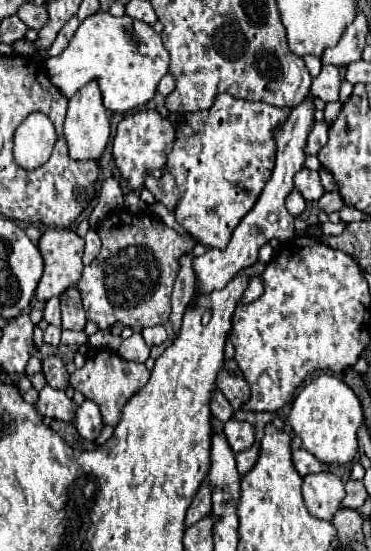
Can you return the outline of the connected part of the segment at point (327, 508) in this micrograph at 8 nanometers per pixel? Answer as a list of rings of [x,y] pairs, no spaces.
[[[329,470],[319,474],[307,474],[303,478],[303,498],[307,510],[315,518],[333,520],[333,514],[341,508],[341,500],[345,498],[343,482]]]

